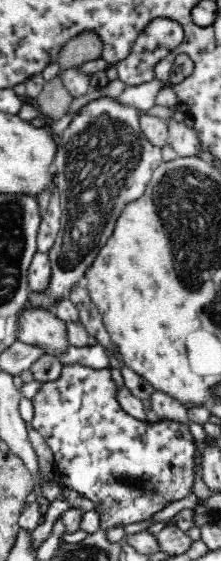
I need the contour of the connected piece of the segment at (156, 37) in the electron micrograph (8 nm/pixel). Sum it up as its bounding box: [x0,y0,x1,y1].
[116,19,184,86]

